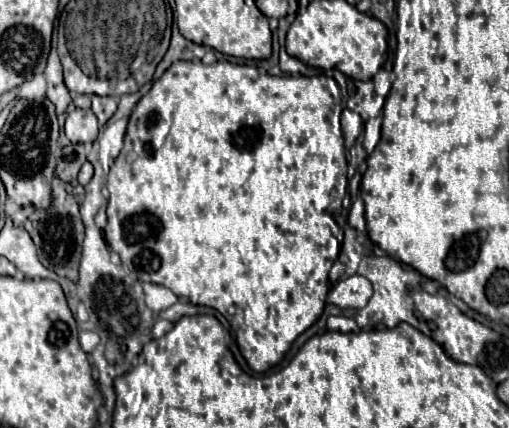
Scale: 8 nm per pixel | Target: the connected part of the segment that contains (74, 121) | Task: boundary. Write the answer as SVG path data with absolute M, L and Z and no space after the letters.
M75 108L69 112L65 120L65 134L73 144L93 142L97 138L97 130L99 130L99 124L91 110Z

